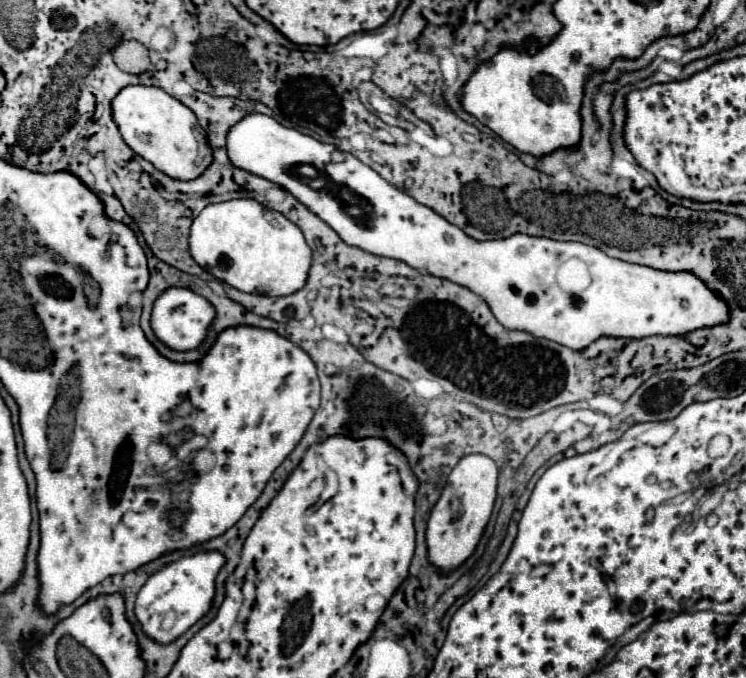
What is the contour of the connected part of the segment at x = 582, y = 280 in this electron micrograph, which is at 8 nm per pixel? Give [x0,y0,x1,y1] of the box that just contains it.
[226,113,728,349]

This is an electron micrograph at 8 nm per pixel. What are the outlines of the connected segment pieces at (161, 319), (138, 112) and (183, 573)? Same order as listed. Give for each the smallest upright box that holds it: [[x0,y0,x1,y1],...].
[[150,287,216,351],[110,85,212,179],[134,551,226,643]]

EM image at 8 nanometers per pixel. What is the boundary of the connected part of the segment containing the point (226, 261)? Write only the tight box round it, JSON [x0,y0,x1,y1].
[190,199,312,297]

